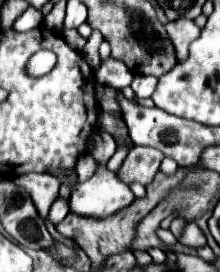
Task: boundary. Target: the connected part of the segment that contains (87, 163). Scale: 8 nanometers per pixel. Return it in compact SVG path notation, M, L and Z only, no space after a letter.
M82 156L76 164L76 174L80 180L88 180L88 176L92 176L94 168L96 168L96 160L90 156Z

